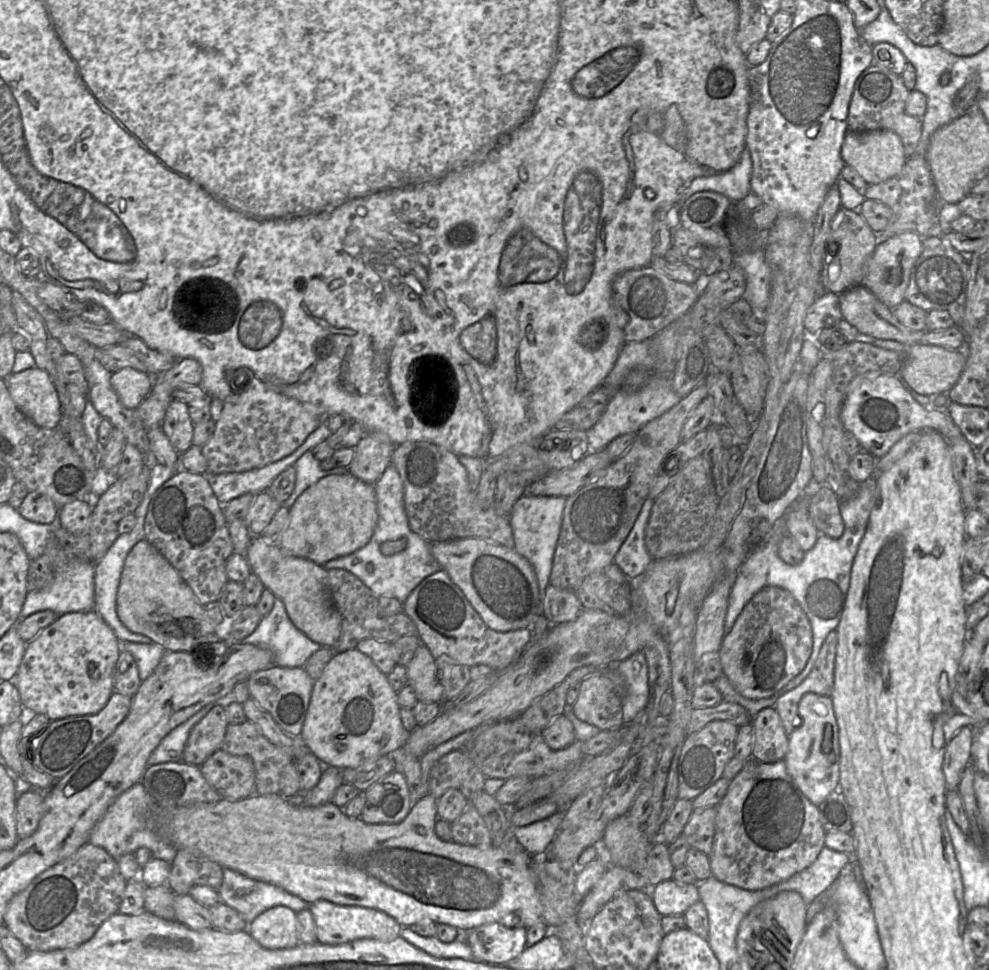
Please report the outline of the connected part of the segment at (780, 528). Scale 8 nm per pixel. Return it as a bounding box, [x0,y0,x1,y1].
[711,477,877,718]

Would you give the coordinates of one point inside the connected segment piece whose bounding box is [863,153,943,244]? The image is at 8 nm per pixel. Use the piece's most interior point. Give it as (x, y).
(911, 195)

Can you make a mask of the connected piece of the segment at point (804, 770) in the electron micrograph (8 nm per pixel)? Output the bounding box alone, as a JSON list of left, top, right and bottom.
[783,693,840,806]

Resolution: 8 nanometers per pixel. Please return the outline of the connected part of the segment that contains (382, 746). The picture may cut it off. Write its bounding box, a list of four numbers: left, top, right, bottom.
[300,648,409,769]

